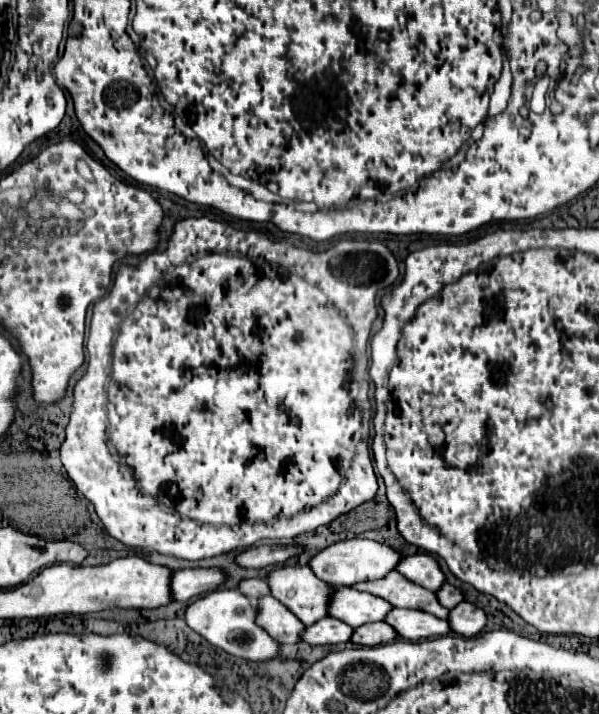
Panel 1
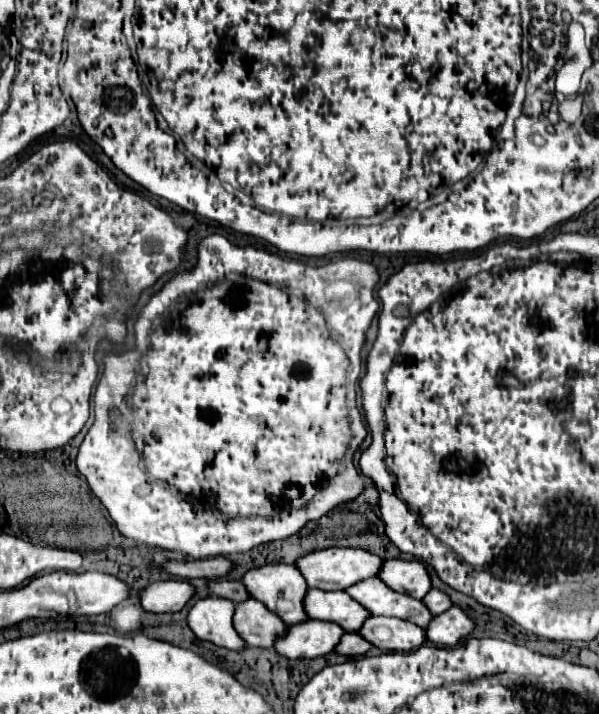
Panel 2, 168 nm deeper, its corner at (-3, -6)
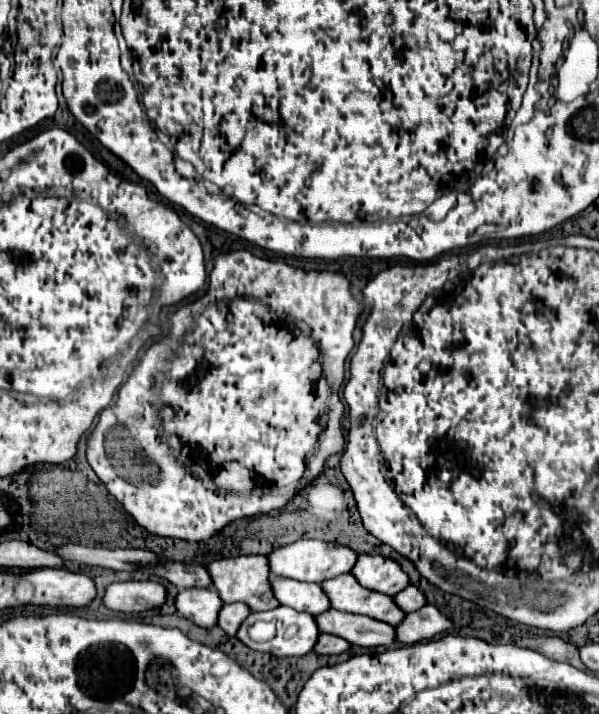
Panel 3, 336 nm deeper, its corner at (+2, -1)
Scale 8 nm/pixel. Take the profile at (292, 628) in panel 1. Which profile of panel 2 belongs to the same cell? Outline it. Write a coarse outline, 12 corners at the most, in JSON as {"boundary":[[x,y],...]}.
{"boundary":[[254,598],[236,604],[234,628],[270,648],[286,624]]}

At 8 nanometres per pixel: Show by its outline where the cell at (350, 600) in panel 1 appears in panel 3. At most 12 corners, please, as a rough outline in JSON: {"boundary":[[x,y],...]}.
{"boundary":[[271,581],[281,605],[305,613],[331,609],[317,583]]}

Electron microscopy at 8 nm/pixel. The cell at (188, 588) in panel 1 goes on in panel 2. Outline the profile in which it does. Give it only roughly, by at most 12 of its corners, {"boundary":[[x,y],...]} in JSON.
{"boundary":[[158,580],[140,590],[146,612],[180,612],[194,588]]}

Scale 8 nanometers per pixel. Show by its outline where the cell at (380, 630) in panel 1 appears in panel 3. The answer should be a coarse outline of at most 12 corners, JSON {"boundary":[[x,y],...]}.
{"boundary":[[323,633],[315,645],[321,655],[339,655],[349,641]]}

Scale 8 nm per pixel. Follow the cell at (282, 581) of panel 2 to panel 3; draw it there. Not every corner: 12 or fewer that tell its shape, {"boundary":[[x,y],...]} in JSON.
{"boundary":[[265,555],[229,557],[207,569],[225,603],[279,607]]}

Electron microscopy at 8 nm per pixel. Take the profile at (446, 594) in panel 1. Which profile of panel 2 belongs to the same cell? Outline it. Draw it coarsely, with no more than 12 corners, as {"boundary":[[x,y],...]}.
{"boundary":[[440,590],[424,596],[424,606],[432,614],[442,614],[452,606]]}

